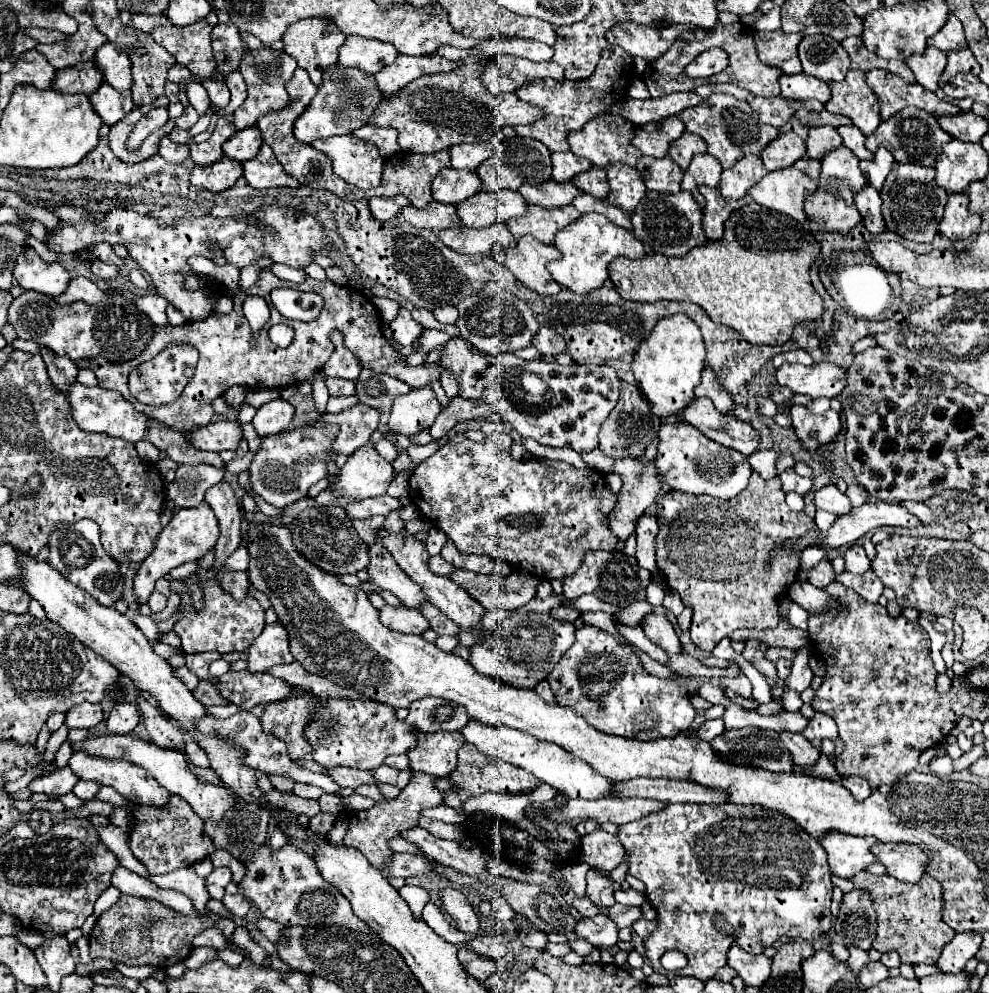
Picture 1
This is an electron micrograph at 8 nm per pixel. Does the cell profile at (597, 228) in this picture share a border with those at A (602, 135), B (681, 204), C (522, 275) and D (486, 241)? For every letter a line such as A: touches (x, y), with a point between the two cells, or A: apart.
A: apart
B: touches (637, 238)
C: touches (553, 260)
D: apart

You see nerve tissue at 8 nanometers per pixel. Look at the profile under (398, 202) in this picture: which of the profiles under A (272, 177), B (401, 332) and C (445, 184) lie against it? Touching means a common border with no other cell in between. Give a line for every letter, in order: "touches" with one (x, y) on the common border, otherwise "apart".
A: apart
B: apart
C: apart

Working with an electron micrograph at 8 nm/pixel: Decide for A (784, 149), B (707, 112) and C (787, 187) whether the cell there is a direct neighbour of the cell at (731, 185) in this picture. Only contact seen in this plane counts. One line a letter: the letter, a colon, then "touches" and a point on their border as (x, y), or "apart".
A: touches (763, 164)
B: touches (741, 158)
C: touches (757, 182)

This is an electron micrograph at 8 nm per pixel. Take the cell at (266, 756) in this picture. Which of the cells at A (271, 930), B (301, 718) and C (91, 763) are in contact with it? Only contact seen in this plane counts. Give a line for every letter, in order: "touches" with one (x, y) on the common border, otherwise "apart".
A: apart
B: touches (276, 736)
C: apart

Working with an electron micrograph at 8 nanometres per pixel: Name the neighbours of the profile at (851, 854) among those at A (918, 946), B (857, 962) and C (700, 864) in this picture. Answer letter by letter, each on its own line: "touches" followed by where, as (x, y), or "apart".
A: touches (858, 873)
B: apart
C: touches (827, 857)

